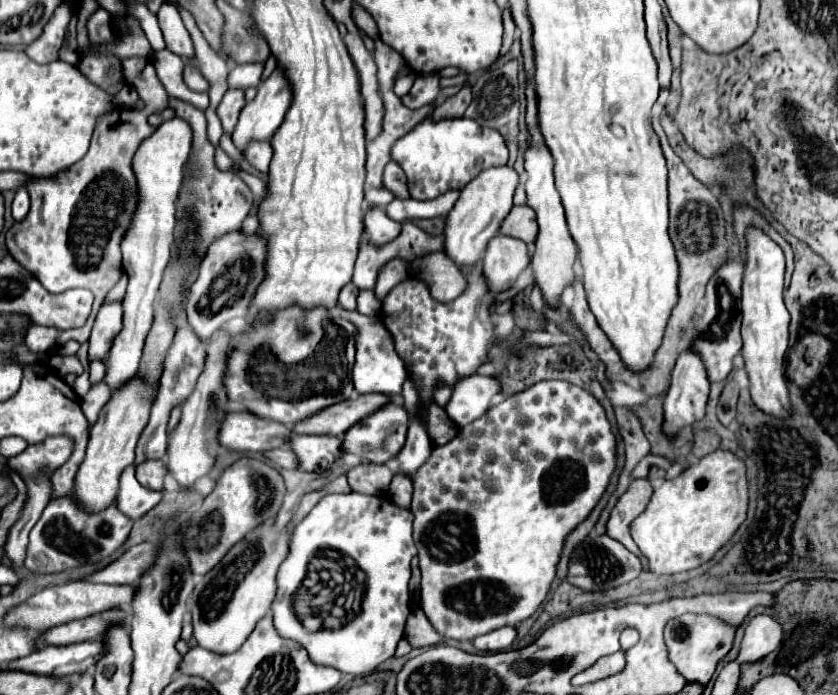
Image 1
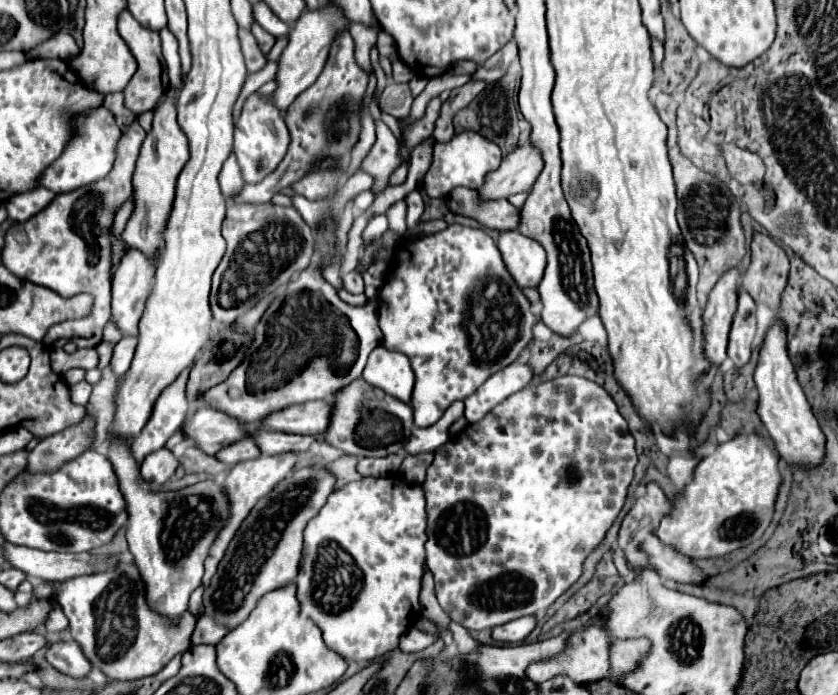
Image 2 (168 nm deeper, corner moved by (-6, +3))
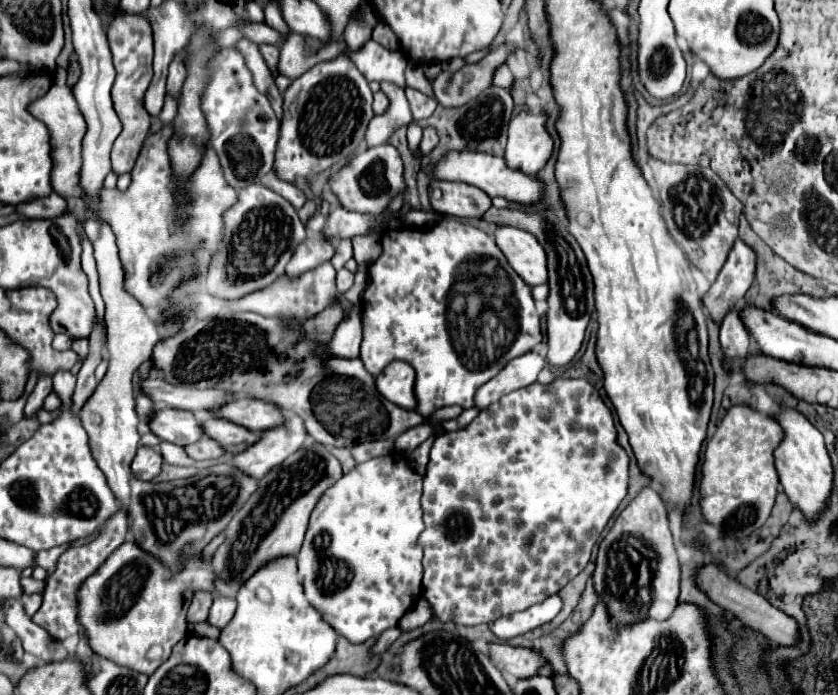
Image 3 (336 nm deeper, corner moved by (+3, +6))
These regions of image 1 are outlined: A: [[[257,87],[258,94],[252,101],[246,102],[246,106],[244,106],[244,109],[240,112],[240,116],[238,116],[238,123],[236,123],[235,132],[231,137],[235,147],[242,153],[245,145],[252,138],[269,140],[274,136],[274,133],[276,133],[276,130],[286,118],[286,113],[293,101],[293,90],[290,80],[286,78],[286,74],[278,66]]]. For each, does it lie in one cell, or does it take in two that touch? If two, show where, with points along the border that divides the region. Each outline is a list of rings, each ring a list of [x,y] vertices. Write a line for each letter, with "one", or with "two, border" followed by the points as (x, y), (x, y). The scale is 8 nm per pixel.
A: one

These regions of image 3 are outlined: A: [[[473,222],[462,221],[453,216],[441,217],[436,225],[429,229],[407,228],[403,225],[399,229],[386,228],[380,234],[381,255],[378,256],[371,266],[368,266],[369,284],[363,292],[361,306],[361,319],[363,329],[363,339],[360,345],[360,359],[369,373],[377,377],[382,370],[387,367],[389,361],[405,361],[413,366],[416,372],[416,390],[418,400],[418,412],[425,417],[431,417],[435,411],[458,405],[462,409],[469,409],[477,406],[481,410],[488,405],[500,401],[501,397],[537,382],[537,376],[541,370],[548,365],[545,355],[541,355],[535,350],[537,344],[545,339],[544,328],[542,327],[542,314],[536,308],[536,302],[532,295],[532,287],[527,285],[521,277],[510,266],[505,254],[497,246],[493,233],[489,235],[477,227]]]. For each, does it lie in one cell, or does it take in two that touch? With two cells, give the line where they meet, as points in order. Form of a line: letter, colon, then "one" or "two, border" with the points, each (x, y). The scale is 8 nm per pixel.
A: two, border (534, 349), (516, 356), (487, 380), (475, 393), (475, 405)

